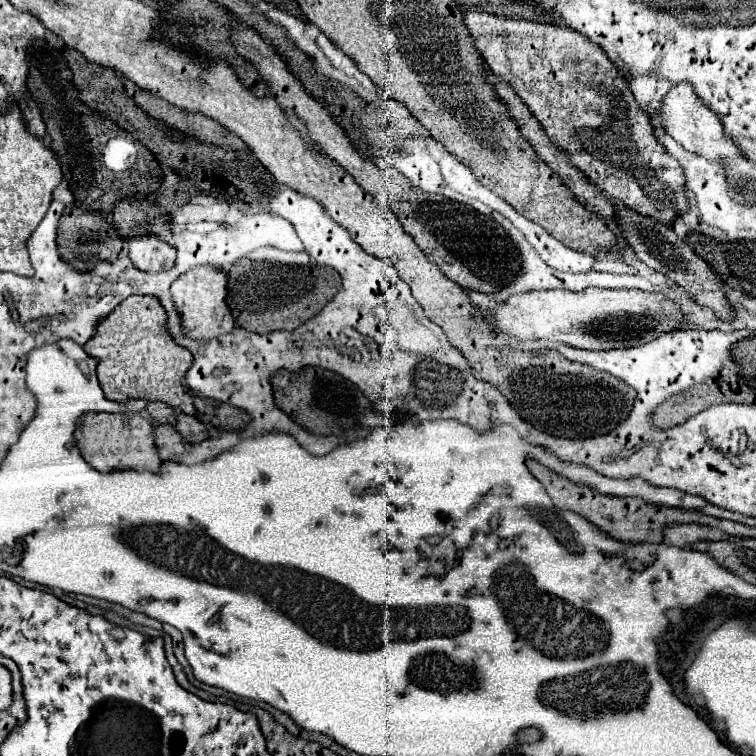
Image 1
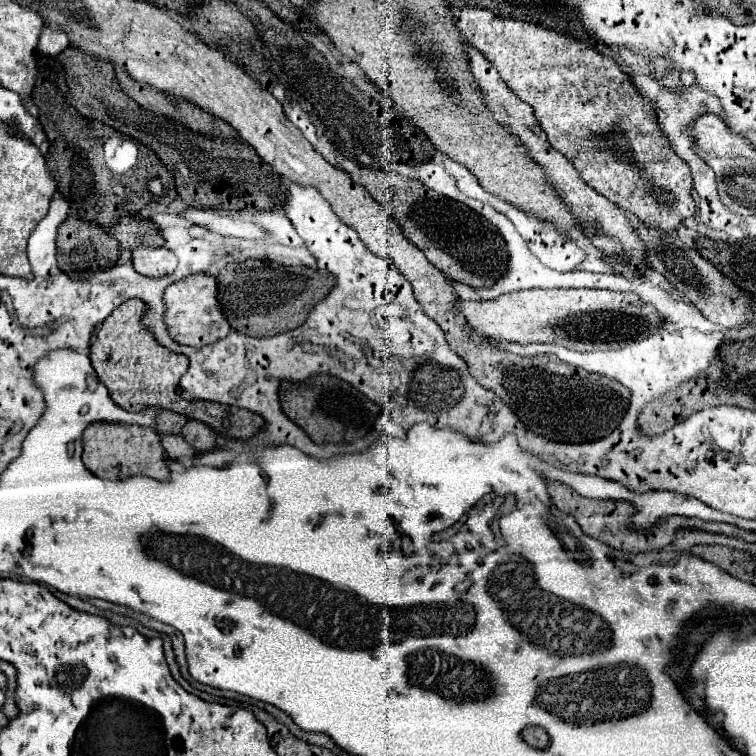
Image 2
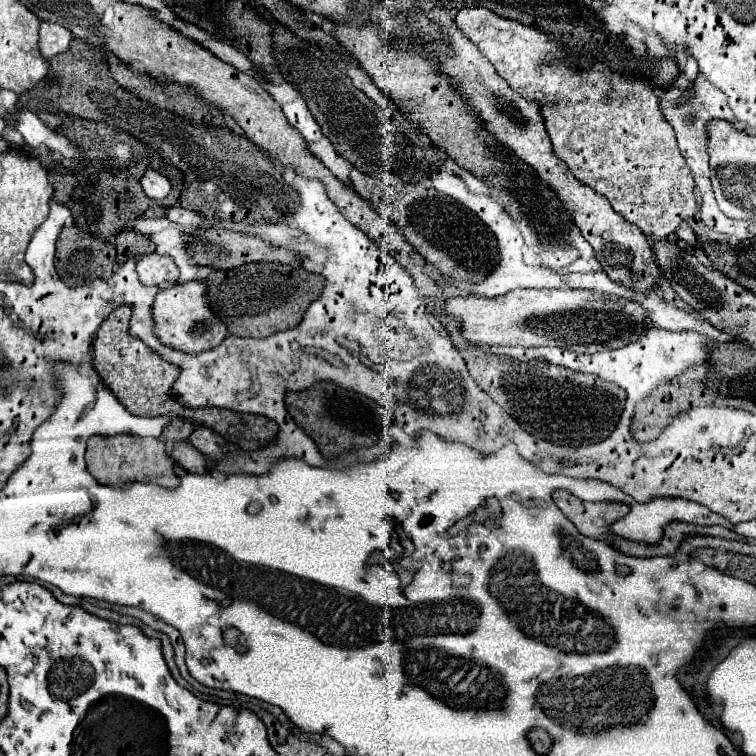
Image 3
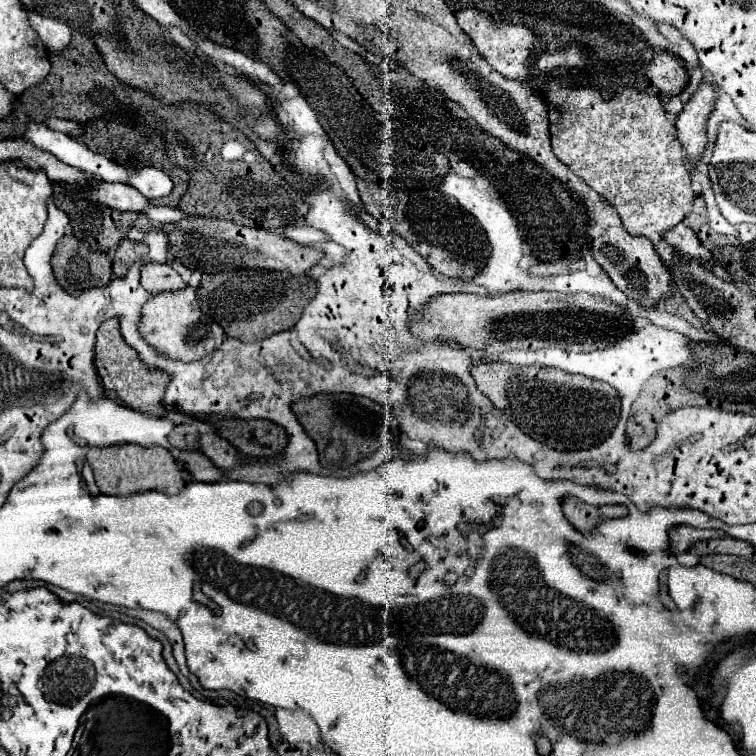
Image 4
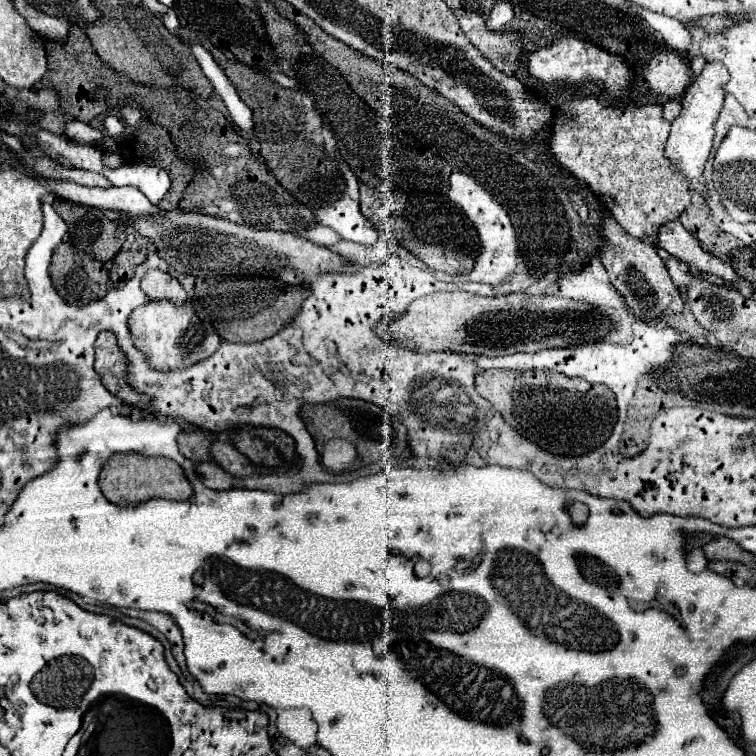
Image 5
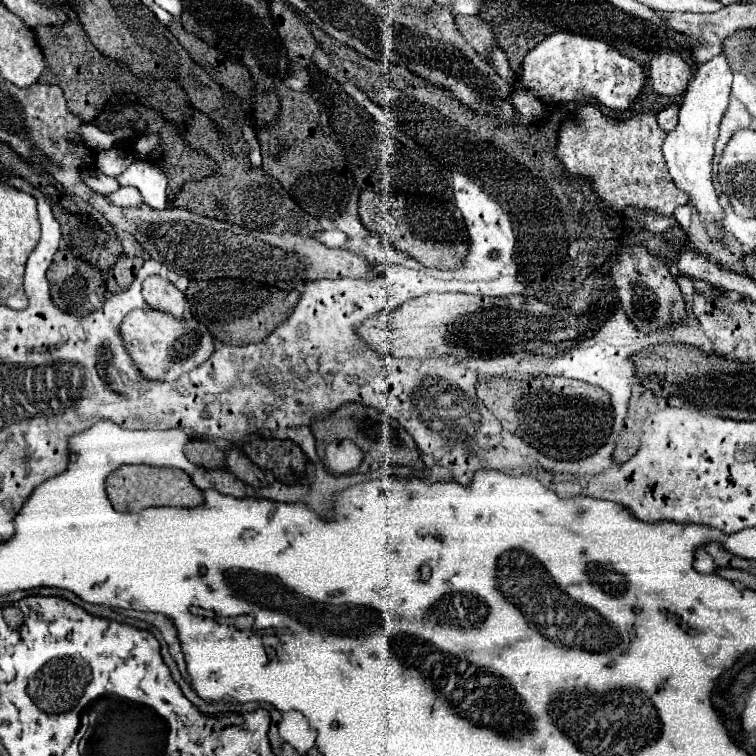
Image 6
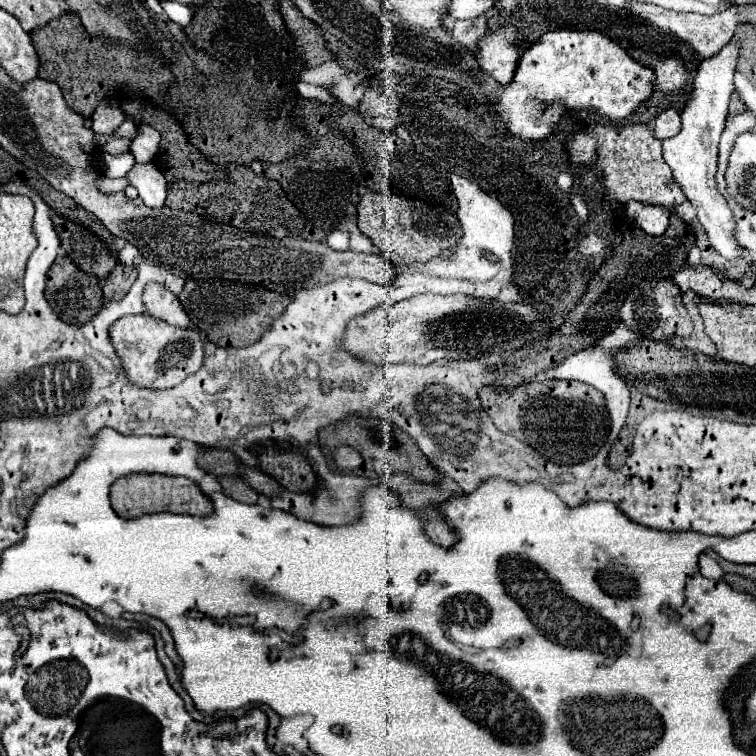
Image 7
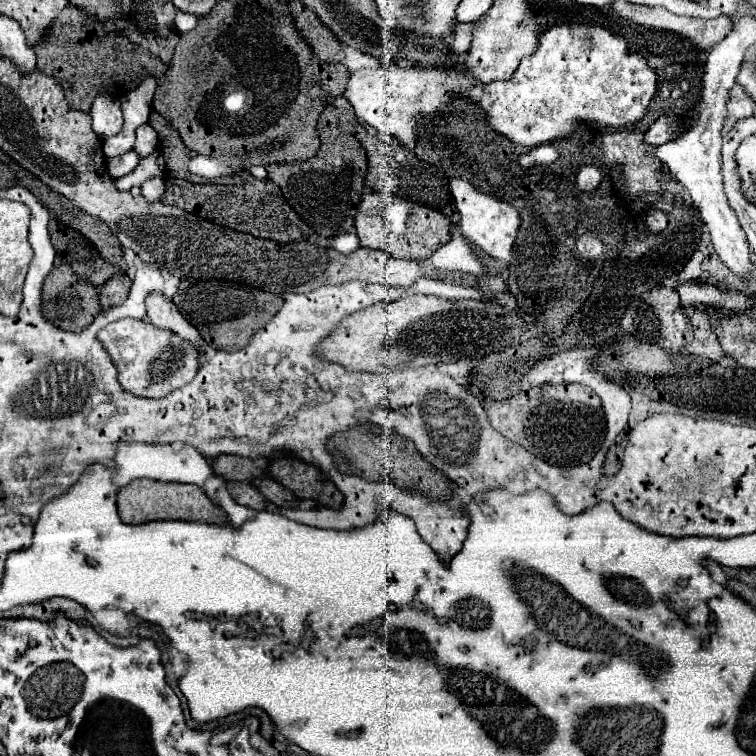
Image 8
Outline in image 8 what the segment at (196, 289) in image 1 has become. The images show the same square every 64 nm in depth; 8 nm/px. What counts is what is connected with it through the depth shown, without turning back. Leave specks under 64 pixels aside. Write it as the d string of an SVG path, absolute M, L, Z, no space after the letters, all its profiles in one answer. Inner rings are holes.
M134 318L116 320L98 332L98 342L118 368L120 386L140 398L164 398L168 392L182 388L196 376L198 354L194 346L188 342L178 344L174 340L178 338L172 332L154 328L150 322Z

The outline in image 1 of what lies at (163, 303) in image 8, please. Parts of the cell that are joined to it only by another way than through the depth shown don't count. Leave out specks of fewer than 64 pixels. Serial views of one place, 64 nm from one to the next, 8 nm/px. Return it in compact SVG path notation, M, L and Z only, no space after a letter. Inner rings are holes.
M142 236L128 240L130 260L138 270L162 272L170 270L176 260L176 250L158 236Z

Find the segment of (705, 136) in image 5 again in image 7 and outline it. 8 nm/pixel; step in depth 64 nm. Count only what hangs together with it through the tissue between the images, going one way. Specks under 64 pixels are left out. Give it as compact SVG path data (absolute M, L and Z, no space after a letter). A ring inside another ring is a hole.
M730 40L728 46L720 48L716 56L710 56L702 62L698 76L694 80L692 96L686 108L682 110L682 130L676 136L662 142L662 156L666 164L672 168L674 180L682 186L686 198L694 204L698 220L706 228L712 248L730 262L736 262L742 256L742 252L734 234L736 230L734 214L716 186L716 164L718 164L718 142L726 124L730 94L734 92L732 76L736 72L738 56L740 46L736 44L736 40Z

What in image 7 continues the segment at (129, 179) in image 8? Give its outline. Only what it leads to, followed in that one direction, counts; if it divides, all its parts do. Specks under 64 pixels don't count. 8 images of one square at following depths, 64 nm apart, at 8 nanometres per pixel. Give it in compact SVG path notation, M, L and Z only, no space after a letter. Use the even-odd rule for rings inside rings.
M102 178L100 180L100 190L102 192L118 192L118 190L124 190L128 186L128 178L118 178L118 180L112 180L112 178Z

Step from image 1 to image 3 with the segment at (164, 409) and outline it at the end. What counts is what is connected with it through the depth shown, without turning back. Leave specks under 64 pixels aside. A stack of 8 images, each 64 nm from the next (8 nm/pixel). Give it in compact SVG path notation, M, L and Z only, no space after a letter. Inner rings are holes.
M178 418L178 420L170 422L170 426L164 430L162 438L166 438L164 442L188 442L192 432L194 432L194 424L192 422L186 424L186 420Z

